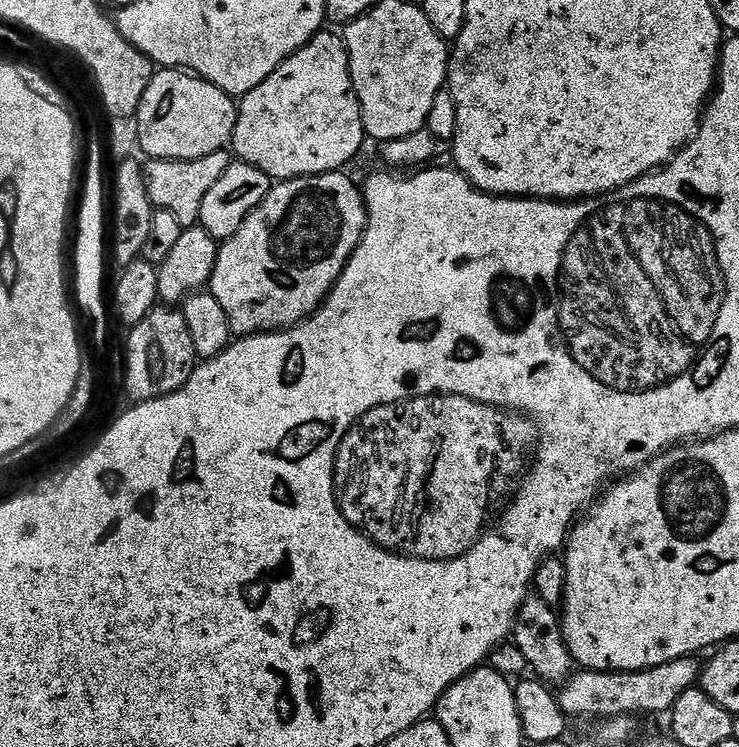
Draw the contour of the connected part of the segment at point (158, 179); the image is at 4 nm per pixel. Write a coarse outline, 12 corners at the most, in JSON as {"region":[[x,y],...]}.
{"region":[[227,151],[143,165],[153,209],[199,225]]}

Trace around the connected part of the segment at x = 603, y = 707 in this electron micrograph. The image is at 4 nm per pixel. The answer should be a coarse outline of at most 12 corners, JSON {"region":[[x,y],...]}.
{"region":[[683,656],[637,672],[577,671],[565,716],[652,716],[697,687]]}

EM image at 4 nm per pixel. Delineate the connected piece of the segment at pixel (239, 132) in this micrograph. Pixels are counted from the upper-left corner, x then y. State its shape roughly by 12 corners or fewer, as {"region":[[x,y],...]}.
{"region":[[321,30],[239,101],[231,151],[273,182],[366,141],[344,41]]}

